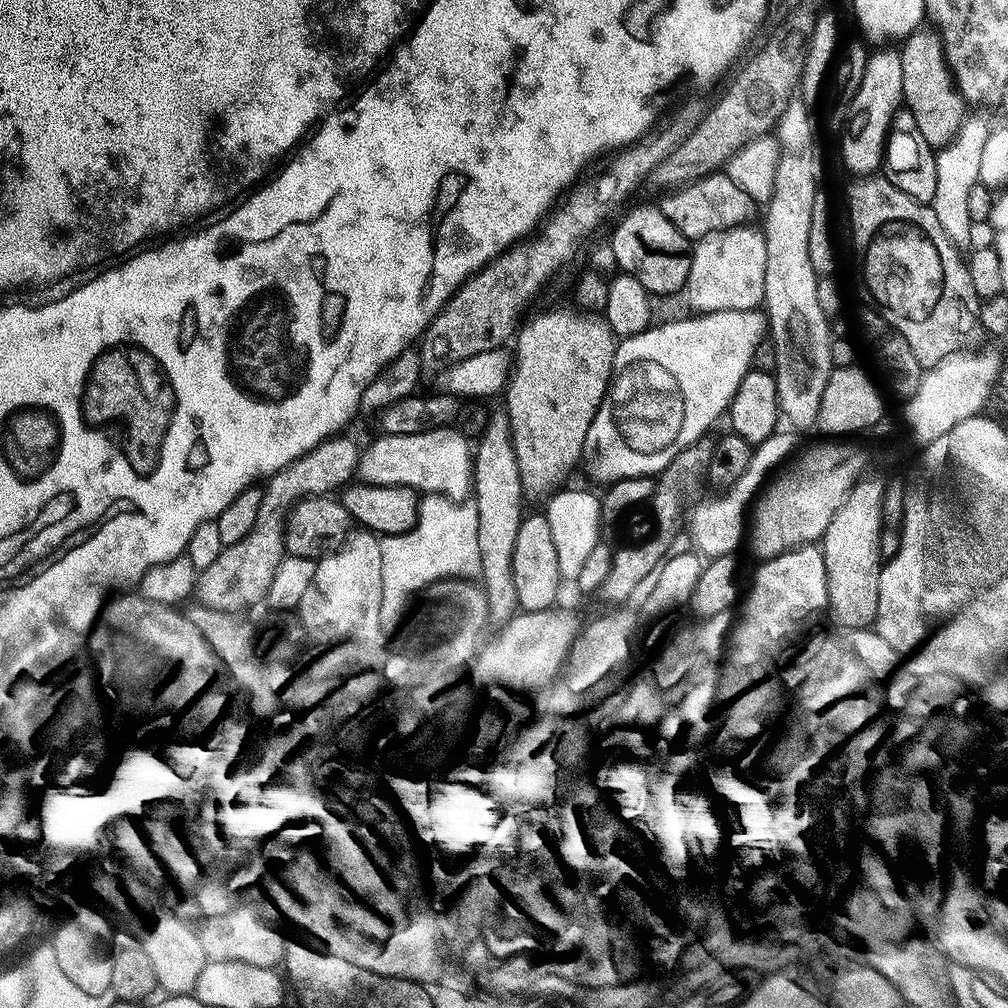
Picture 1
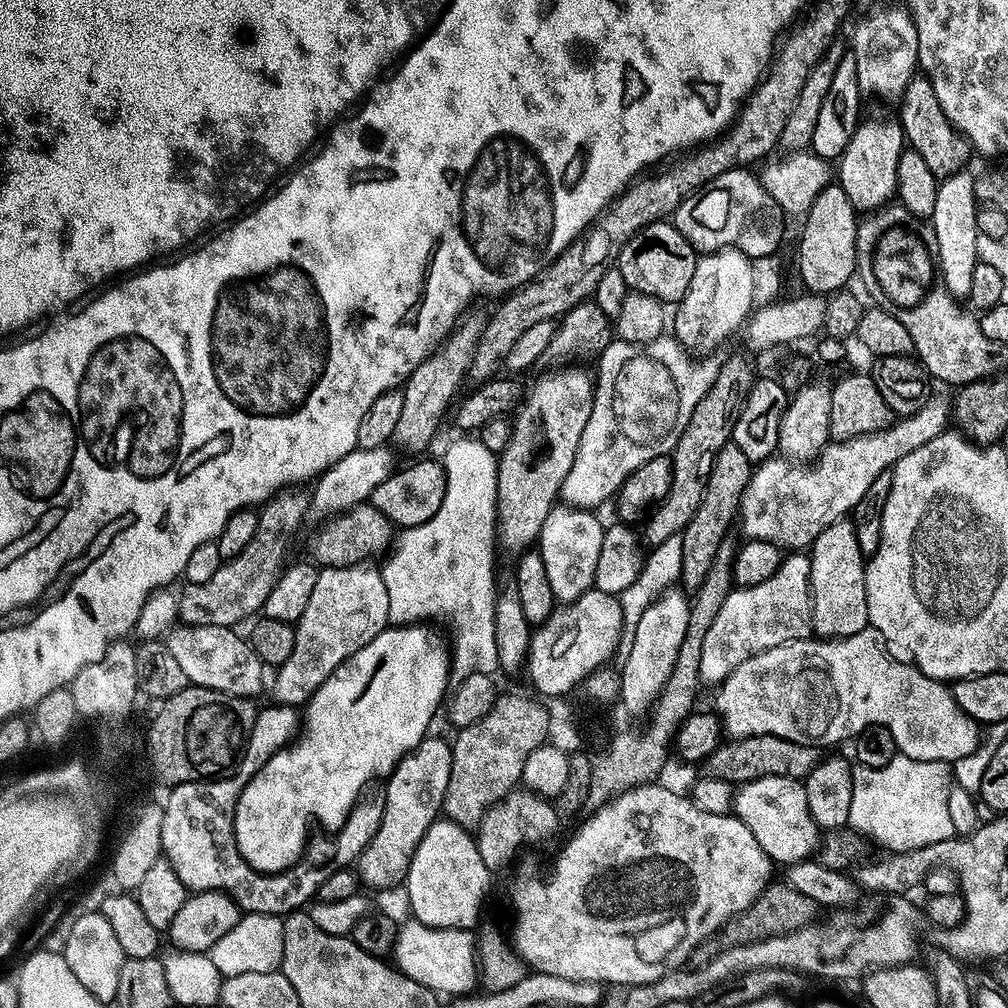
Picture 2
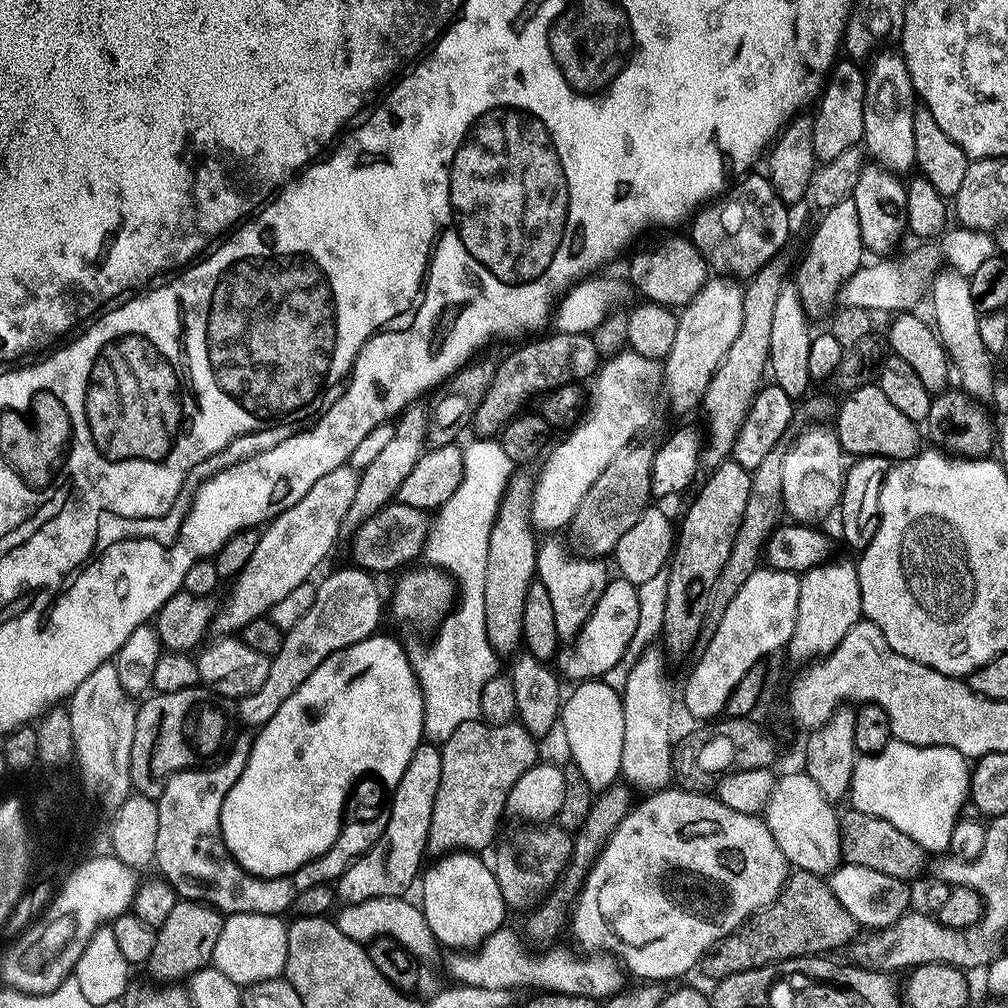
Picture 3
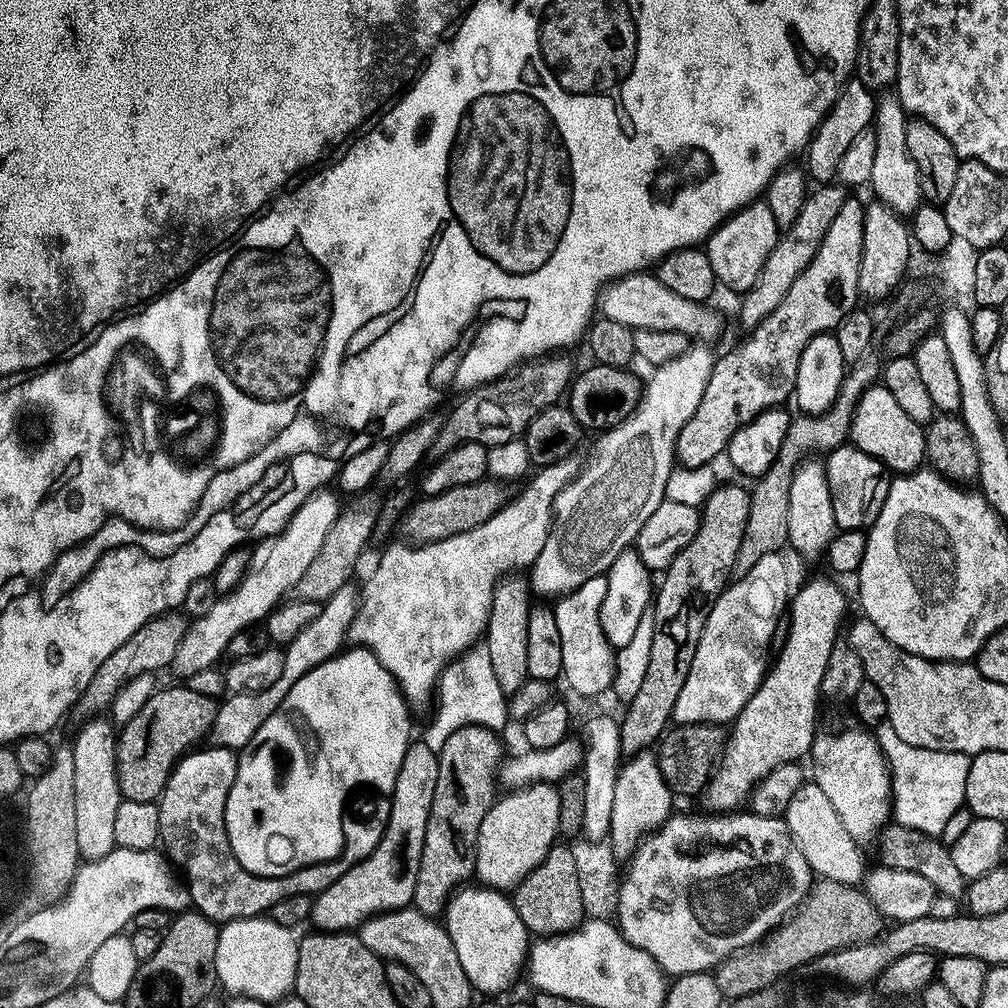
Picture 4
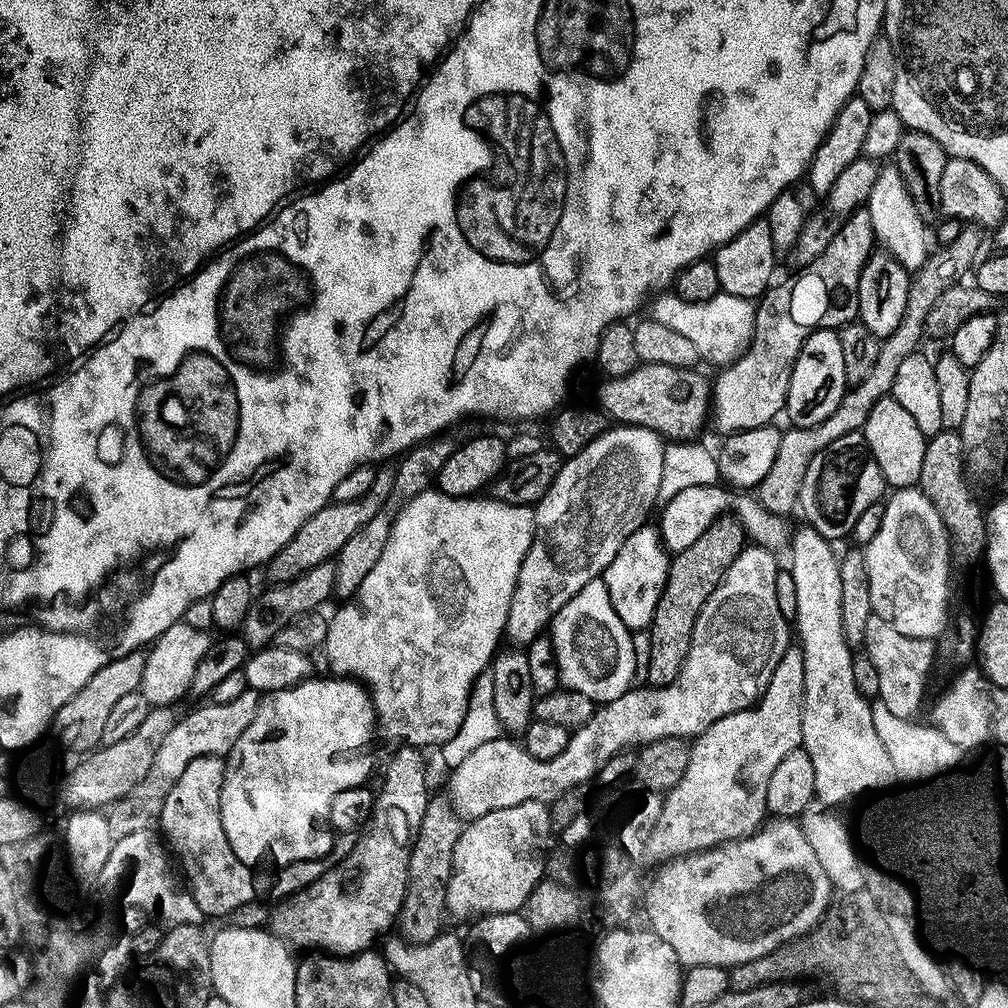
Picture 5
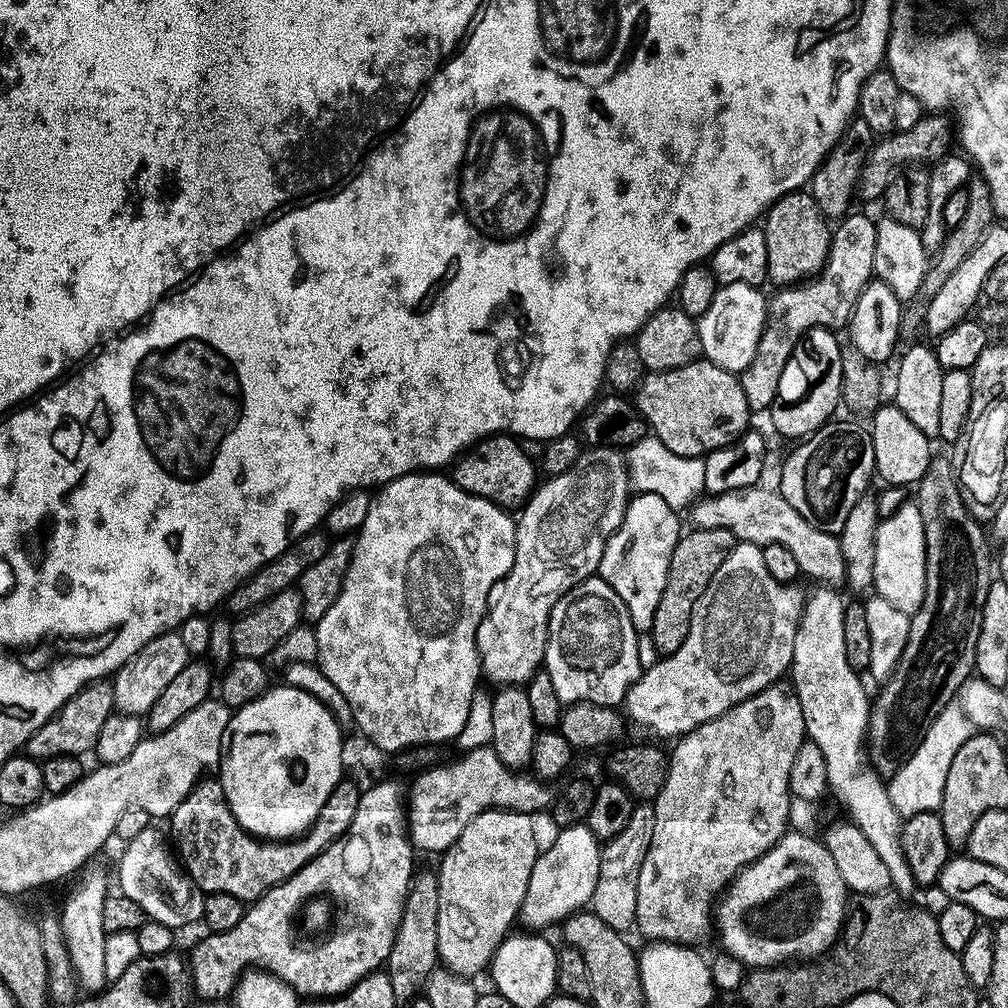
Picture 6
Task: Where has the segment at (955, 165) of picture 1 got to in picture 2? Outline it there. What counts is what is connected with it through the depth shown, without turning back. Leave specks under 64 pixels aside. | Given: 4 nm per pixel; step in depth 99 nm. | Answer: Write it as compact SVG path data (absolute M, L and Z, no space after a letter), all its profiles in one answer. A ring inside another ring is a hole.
M965 170L943 177L938 183L938 198L934 198L934 214L930 223L936 235L936 253L940 259L940 273L948 287L948 293L957 298L967 298L970 281L977 264L976 246L980 232L976 212L978 201L975 196L973 173Z

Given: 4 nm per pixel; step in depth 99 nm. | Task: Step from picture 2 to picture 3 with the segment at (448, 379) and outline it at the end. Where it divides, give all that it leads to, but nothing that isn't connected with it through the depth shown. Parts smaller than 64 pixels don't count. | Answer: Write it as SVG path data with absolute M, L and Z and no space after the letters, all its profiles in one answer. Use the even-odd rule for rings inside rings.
M417 402L404 409L399 416L395 417L394 423L396 429L392 441L380 451L377 460L370 462L370 466L366 466L359 473L360 482L357 494L344 518L343 527L345 529L360 528L362 522L366 522L366 518L378 514L378 510L393 503L402 482L410 475L410 470L414 470L414 462L418 462L420 455L426 451L428 414L423 403Z

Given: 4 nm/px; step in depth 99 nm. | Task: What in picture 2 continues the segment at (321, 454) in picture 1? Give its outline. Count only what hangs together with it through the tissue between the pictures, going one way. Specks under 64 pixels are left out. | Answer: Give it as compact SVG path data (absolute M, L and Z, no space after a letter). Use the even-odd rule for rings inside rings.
M292 486L281 490L259 509L258 530L250 538L242 554L223 561L207 582L185 583L179 589L178 620L190 626L222 626L236 628L244 619L255 617L263 609L267 596L285 567L284 555L300 522L305 521L309 493ZM256 612L256 613L255 613ZM248 616L248 617L247 617Z

